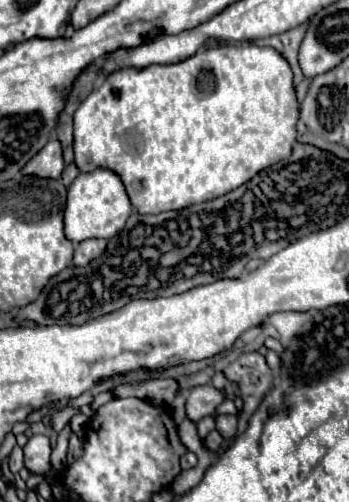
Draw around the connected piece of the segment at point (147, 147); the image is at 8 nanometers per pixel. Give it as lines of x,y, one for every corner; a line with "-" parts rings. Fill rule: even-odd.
247,43
211,47
197,51
179,63
149,65
143,69
127,67
109,73
103,83
81,101
73,115
75,165
81,173
95,169
117,173
127,189
133,209
157,215
159,211
183,209
217,199
219,195
241,187
279,159
291,155
297,135
297,117
299,103
293,89
293,73
283,55
271,47
-
201,69
215,75
213,91
203,93
197,87

